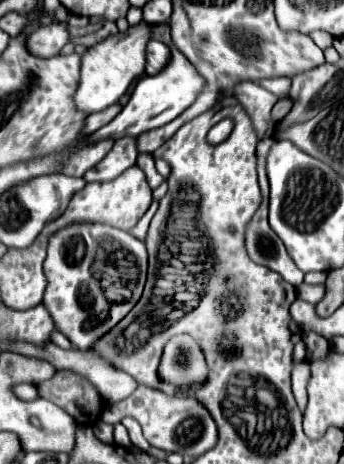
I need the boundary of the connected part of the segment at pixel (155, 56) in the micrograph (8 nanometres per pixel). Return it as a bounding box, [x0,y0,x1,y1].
[145,40,171,76]

